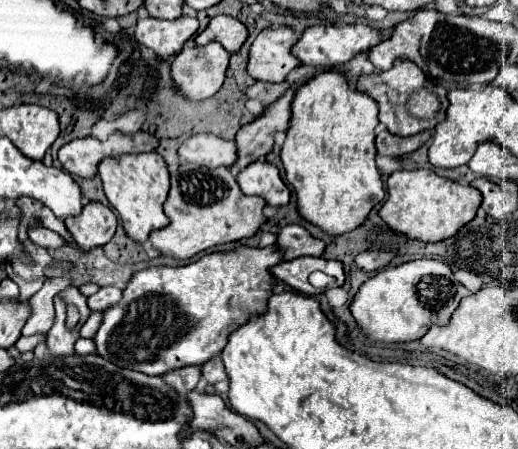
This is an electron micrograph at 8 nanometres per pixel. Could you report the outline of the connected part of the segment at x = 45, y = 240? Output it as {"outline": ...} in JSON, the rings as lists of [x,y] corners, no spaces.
{"outline":[[[46,227],[42,229],[30,229],[28,231],[28,237],[32,243],[44,247],[44,249],[58,249],[58,247],[66,247],[66,239],[62,235],[58,235],[56,231],[50,231]]]}

